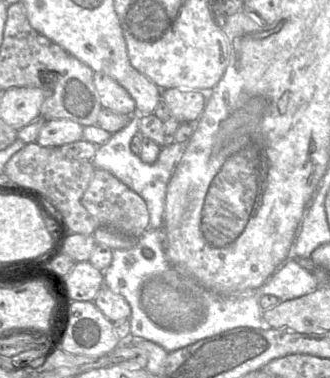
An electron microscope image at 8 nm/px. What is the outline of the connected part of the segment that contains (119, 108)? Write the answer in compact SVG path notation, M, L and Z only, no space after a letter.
M94 72L93 81L102 108L127 115L138 114L133 98L114 79L102 72Z

